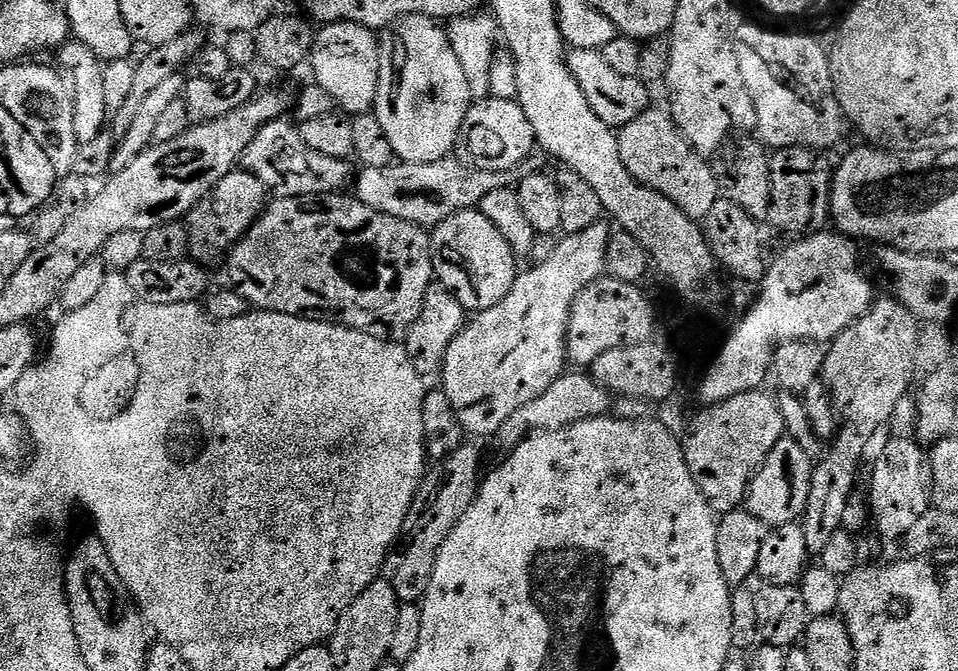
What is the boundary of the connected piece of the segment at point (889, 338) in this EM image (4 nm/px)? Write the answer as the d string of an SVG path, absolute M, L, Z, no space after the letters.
M888 296L877 303L875 301L866 315L860 316L829 343L822 378L835 407L838 406L854 425L872 428L876 423L888 421L895 412L913 376L916 376L910 340L916 340L919 329L919 320Z

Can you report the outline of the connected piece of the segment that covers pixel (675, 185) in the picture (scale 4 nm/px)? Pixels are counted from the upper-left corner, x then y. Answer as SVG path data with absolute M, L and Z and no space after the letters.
M647 108L643 112L635 113L617 133L619 144L619 156L627 172L641 184L647 185L648 188L660 192L670 202L677 204L681 210L688 215L691 220L703 222L706 214L710 212L710 206L718 199L718 189L716 186L716 174L711 163L707 164L705 157L692 147L680 128L672 121L667 112L657 108Z

